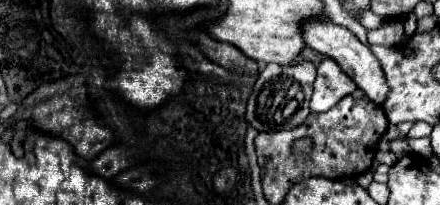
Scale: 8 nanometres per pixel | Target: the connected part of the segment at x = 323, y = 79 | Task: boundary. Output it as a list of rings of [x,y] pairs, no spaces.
[[[331,58],[321,62],[313,86],[313,96],[309,102],[311,112],[327,112],[343,96],[355,92],[355,82]]]

